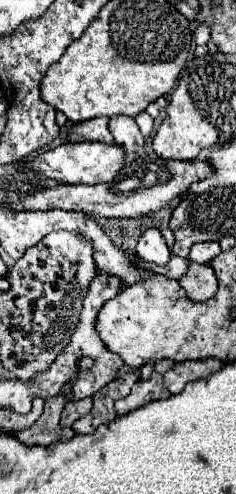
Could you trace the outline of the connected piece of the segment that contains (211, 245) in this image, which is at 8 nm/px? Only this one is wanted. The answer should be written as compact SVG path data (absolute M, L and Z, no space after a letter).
M198 242L190 248L190 260L192 262L200 262L200 264L208 264L212 258L216 258L220 254L220 246L218 242Z

